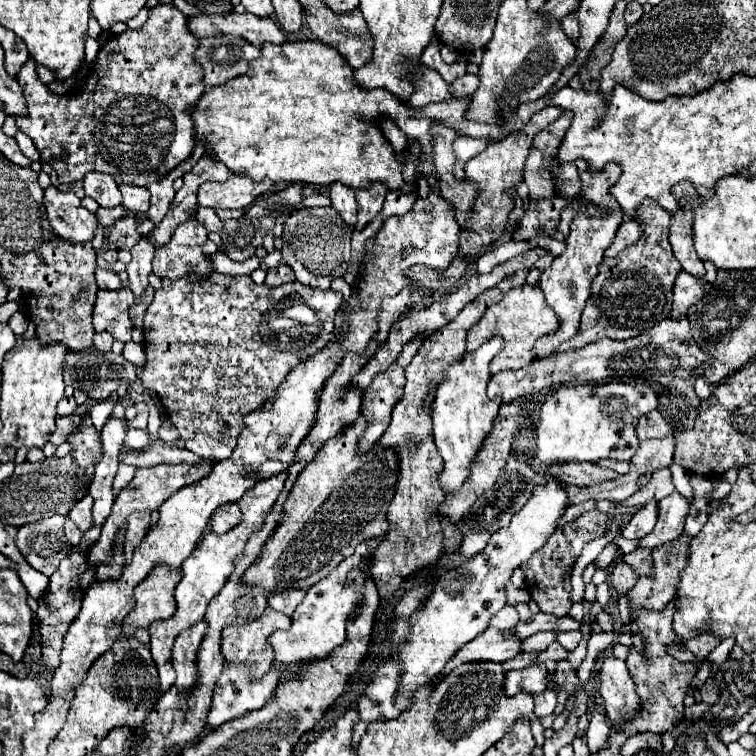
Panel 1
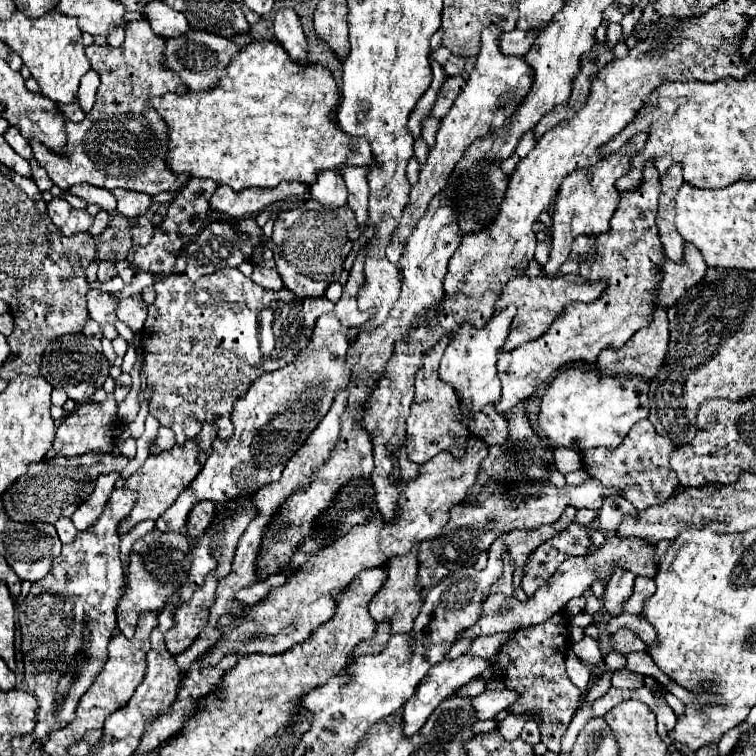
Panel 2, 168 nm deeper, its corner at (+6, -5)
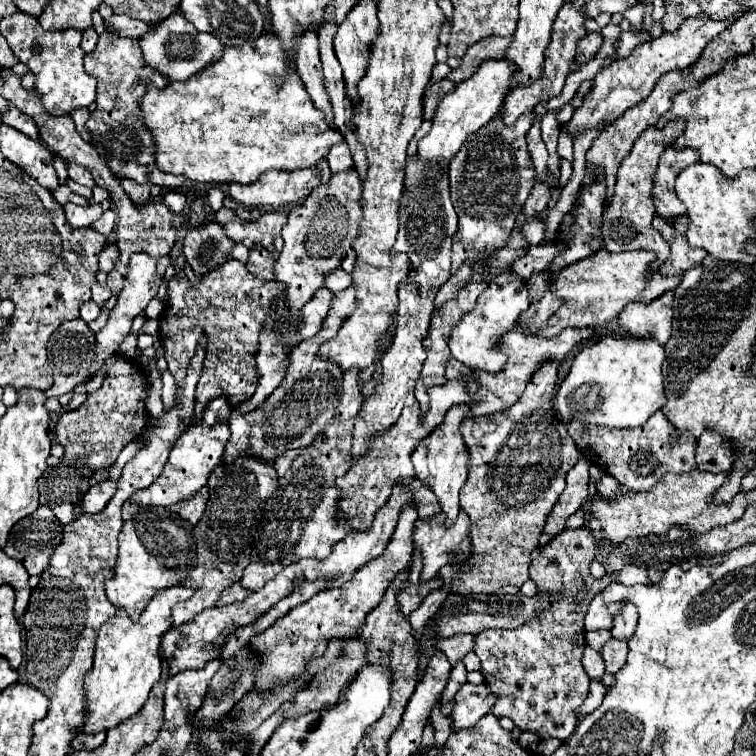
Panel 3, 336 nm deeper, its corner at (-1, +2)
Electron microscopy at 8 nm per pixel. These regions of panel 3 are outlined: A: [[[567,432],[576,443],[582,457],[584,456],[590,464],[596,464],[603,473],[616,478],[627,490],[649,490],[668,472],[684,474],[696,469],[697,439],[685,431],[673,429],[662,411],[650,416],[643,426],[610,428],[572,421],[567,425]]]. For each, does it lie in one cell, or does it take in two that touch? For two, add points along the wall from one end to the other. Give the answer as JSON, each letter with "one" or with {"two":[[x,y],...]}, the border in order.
{"A":"one"}

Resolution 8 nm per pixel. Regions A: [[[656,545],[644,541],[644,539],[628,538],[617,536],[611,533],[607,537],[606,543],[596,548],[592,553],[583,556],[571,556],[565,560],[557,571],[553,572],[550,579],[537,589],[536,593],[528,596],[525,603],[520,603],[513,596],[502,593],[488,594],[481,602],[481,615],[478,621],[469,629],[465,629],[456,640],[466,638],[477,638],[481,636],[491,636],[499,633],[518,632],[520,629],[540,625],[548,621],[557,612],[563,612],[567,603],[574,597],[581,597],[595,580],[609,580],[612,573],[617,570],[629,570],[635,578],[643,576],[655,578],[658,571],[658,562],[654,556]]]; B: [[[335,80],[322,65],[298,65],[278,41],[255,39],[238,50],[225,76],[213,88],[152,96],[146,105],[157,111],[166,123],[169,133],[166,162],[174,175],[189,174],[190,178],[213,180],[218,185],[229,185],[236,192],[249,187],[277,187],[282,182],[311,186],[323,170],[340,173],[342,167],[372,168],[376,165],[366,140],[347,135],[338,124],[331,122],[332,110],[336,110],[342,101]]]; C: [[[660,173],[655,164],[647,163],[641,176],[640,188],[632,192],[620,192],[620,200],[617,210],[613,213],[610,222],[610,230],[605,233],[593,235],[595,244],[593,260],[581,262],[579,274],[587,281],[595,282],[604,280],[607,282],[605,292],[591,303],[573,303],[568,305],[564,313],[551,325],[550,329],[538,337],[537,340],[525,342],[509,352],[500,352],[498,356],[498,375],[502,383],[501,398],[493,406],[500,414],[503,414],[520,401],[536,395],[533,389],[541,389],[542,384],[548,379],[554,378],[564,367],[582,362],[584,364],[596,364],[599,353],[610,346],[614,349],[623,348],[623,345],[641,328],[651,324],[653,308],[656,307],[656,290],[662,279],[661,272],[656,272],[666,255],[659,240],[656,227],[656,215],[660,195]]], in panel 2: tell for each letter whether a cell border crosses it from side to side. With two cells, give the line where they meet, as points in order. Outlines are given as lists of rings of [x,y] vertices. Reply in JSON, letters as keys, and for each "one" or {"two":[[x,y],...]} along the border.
{"A":"one","B":"one","C":"one"}

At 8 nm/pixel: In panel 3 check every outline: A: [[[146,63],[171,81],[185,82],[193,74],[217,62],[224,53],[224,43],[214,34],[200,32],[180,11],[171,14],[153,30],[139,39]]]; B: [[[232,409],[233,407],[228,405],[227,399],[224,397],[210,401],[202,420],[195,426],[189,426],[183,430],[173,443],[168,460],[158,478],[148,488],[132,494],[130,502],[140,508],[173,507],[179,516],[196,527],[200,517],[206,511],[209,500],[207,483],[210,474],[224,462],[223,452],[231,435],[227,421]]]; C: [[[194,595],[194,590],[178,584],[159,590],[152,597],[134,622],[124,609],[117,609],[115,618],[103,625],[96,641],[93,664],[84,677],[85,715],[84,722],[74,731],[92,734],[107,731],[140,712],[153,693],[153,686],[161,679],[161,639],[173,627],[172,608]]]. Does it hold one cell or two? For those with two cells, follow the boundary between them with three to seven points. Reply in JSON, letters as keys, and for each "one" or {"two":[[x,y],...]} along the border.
{"A":"one","B":{"two":[[206,486],[203,485],[189,498],[183,499],[173,507]]},"C":"one"}

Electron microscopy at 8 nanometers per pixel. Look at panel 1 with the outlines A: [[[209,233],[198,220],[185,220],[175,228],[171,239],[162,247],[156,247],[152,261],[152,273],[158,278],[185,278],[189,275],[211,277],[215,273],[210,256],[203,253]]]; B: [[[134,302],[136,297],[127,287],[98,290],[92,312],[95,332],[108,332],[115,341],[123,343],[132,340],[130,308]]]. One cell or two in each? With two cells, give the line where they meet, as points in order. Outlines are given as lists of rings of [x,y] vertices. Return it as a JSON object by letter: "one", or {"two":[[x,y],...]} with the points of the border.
{"A":"one","B":"one"}

